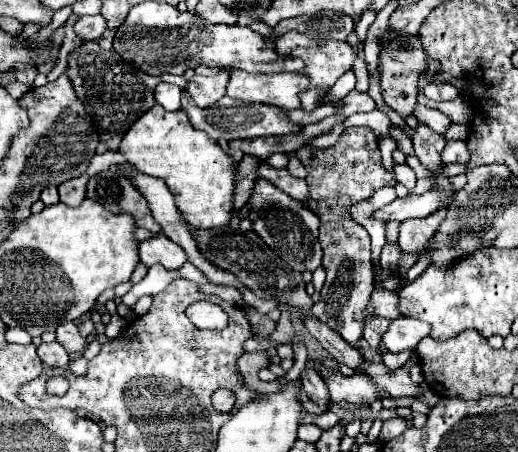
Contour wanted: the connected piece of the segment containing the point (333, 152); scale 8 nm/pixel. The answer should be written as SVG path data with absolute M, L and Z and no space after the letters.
M369 127L345 129L333 147L315 149L305 145L297 149L297 155L307 169L305 181L309 185L309 199L301 203L303 207L315 211L321 219L319 241L323 247L323 267L327 271L327 279L321 289L321 301L309 311L287 305L281 305L281 311L287 311L299 321L305 319L305 313L315 315L319 321L335 329L349 345L357 347L357 341L363 337L363 309L373 293L373 265L369 233L353 219L349 209L355 203L371 197L377 189L385 185L397 185L397 181L393 173L383 167L379 139Z

